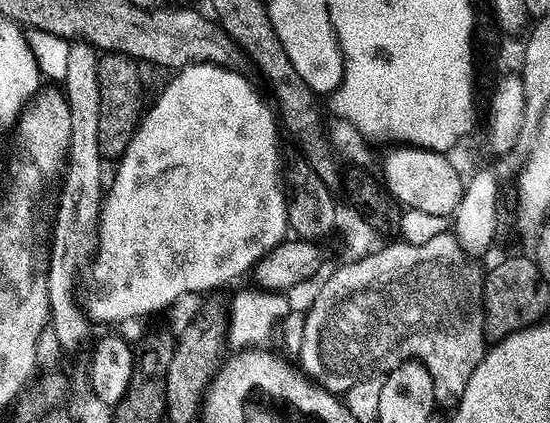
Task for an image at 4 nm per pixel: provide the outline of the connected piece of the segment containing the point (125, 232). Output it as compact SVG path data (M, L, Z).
M210 62L186 66L172 75L165 91L157 98L153 107L144 111L141 124L133 134L131 144L116 163L113 183L108 183L101 199L101 211L97 220L97 249L87 266L89 287L85 290L83 310L94 323L125 322L128 318L141 318L153 314L172 304L184 294L197 294L200 290L213 290L240 274L248 275L265 255L287 238L290 229L288 220L287 190L283 185L281 150L277 147L279 122L274 111L269 111L261 94L244 78L241 70L230 70L224 66L213 66Z

